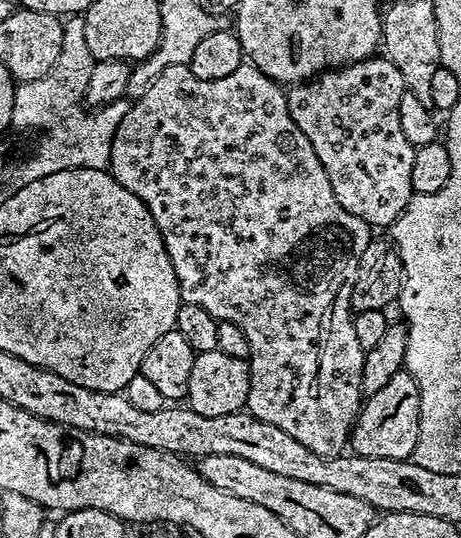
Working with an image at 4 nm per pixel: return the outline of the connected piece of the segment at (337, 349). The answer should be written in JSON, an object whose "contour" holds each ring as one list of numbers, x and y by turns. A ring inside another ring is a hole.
{"contour":[[244,64,236,68,236,72,232,72,232,76,224,76,224,80,200,80,191,72,189,65,164,68,164,72,160,72,160,76,156,76,154,83,146,89,144,96,137,98,131,105,120,124,112,144,108,170,116,181,128,188,128,192,136,195,150,210,174,265,182,301,204,308,217,318,219,323,231,322,242,329,242,334,250,345,250,391,245,409,268,424,276,424,276,428,288,432,292,440,300,440,304,448,325,458,332,458,341,455,345,451,342,449,347,449,354,423,357,422,358,413,364,405,364,351,356,336,353,321,338,322,337,316,334,315,334,301,341,294,343,297,359,262,366,255,366,249,372,245,372,227,364,220,352,216,352,212,348,212,340,204,340,200,336,200,332,184,328,180,328,172,324,172,308,136,304,136,304,132,300,132,300,128,292,120,286,96,287,91,279,83,273,82,253,64]]}

